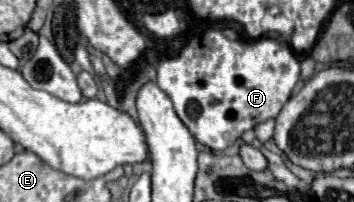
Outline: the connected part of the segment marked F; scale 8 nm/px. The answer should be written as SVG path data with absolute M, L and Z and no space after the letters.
M210 28L204 34L190 38L176 56L160 56L156 74L158 86L170 96L178 118L190 134L210 150L224 150L240 140L246 130L278 116L300 80L300 60L290 46L284 46L278 40L228 40L220 30Z

